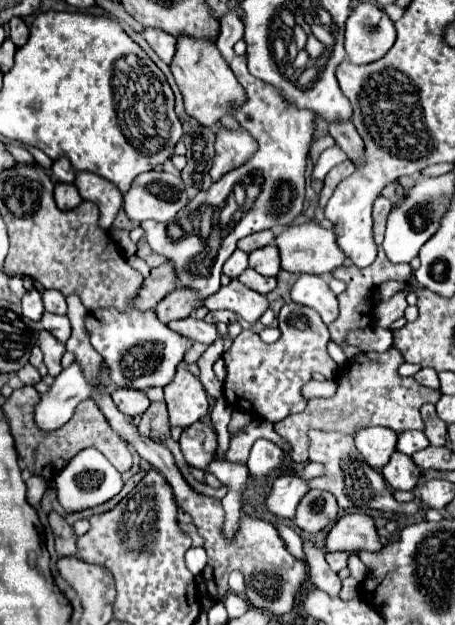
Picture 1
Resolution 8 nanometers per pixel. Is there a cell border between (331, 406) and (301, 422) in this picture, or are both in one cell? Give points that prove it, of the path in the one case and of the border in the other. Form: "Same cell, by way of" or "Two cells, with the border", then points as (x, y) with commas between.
Same cell, by way of (316, 413)

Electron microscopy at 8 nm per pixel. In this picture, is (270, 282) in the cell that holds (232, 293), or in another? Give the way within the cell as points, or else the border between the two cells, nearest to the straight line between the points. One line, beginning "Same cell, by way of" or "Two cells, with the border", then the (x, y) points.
Two cells, with the border (238, 278), (238, 281), (246, 285), (246, 287), (249, 287), (250, 289), (253, 289), (254, 291), (261, 293), (262, 295), (266, 295)

